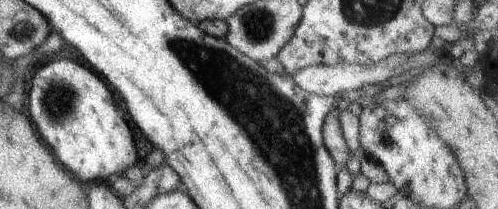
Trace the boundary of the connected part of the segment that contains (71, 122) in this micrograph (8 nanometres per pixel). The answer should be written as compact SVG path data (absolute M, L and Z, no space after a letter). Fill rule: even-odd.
M60 58L55 62L44 60L30 72L32 82L28 90L28 114L34 120L40 138L54 152L56 160L66 168L78 181L87 185L94 182L104 182L111 176L124 176L125 172L138 164L134 136L124 116L118 114L116 102L108 86L96 78L86 66Z

